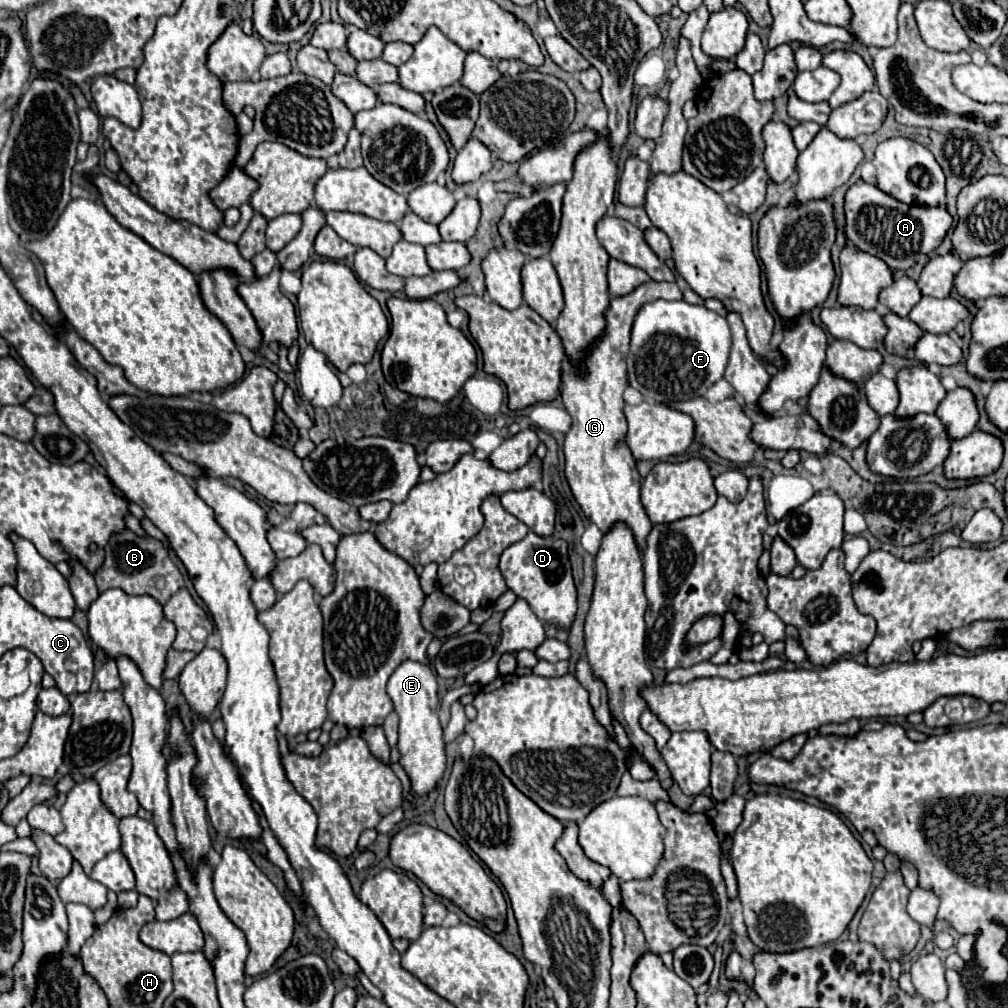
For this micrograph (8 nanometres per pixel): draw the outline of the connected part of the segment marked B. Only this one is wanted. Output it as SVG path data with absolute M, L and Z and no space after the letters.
M131 530L111 534L111 540L105 544L105 560L95 570L95 582L99 592L109 588L121 588L127 594L149 594L157 598L161 604L169 600L179 588L183 588L183 576L179 568L171 562L169 550L161 540L151 536L139 536Z

